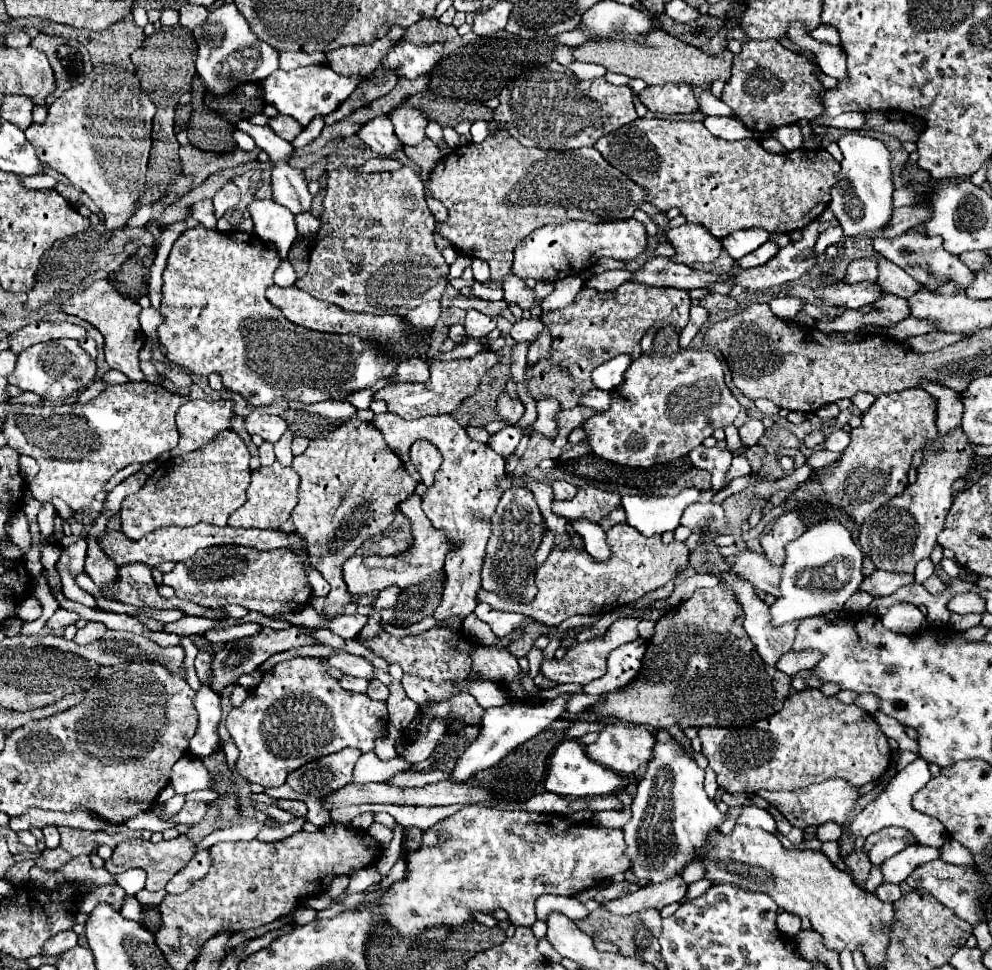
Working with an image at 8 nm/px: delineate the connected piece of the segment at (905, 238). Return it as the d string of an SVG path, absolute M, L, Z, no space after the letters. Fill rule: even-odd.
M908 230L896 238L874 238L874 250L892 260L894 264L898 264L900 268L904 268L912 278L916 278L930 290L936 290L936 286L944 280L956 280L960 286L968 286L974 280L974 272L970 272L970 268L964 262L960 262L958 256L952 256L944 250L942 238L932 238L924 232ZM930 274L934 278L930 278Z

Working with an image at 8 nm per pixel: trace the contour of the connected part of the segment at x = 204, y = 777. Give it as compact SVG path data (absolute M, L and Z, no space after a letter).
M190 754L182 756L174 766L172 766L172 776L170 776L170 786L174 788L176 794L188 794L194 790L206 790L210 788L210 774L200 762L200 758L194 758Z

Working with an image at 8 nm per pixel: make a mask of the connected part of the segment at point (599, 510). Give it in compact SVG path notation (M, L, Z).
M582 488L582 490L578 490L574 500L554 500L552 512L570 522L578 520L578 518L588 518L592 522L600 522L616 506L620 506L618 494L606 492L601 488Z

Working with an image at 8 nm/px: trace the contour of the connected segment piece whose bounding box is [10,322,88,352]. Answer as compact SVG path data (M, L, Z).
M34 322L28 324L24 328L20 328L18 332L14 332L12 338L12 350L20 352L26 350L28 346L34 346L38 342L48 342L48 340L58 340L58 338L74 338L74 340L82 340L88 336L88 330L76 324L68 324L68 322Z

